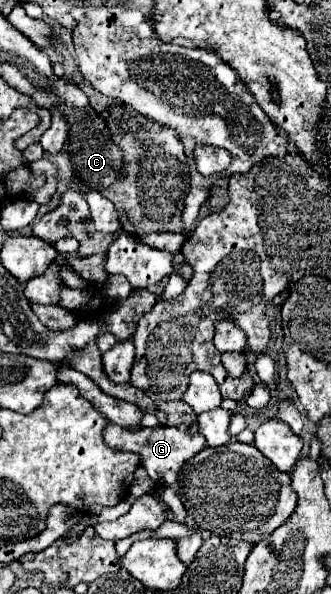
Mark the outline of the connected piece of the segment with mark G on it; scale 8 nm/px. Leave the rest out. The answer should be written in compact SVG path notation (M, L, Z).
M109 424L109 428L105 428L105 440L109 444L113 444L113 448L137 452L141 456L141 466L145 466L151 480L163 482L167 486L175 484L175 480L179 478L179 472L181 472L179 468L183 464L187 464L187 460L193 454L207 448L203 434L179 432L179 428L173 428L173 426L157 426L157 428L141 428L141 432L125 432L125 428L117 428L117 424Z

